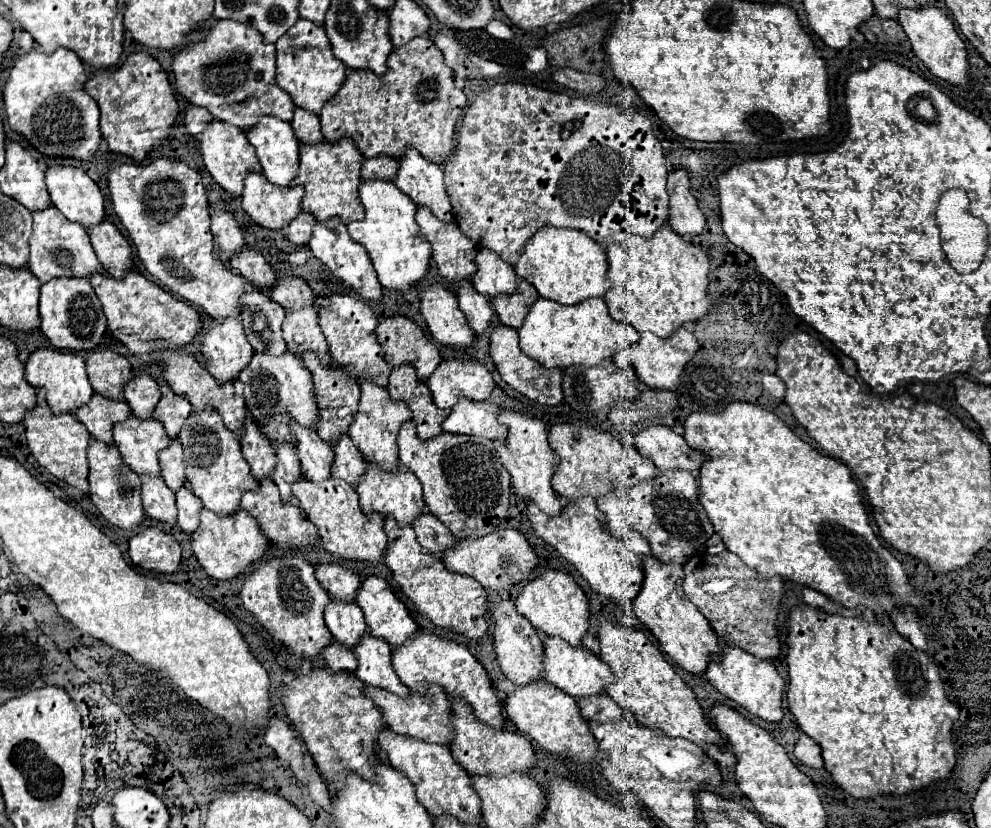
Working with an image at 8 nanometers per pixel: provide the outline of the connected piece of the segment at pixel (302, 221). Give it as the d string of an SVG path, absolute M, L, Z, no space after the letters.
M300 212L284 230L282 234L294 244L294 246L308 246L308 240L312 236L312 228L316 224L316 218L308 212Z

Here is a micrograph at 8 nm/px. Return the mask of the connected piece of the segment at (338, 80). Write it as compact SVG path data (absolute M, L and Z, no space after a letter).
M298 20L296 26L292 26L290 32L276 42L276 64L276 84L292 96L298 108L304 108L316 116L326 100L330 100L346 80L346 66L332 54L324 28L308 20Z

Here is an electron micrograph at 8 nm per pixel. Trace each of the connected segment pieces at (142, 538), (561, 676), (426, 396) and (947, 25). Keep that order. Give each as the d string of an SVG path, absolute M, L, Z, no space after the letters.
M156 526L146 528L130 540L130 560L144 570L172 574L180 564L180 544Z
M556 636L544 640L544 668L546 668L544 680L574 698L590 698L598 694L606 694L608 684L612 684L612 672L606 662L602 662L590 650L574 648Z
M410 364L392 368L388 392L394 400L406 402L412 410L412 422L416 424L416 434L424 438L436 438L444 434L442 422L448 418L448 410L438 408L432 402L432 394L426 384L416 380L416 370Z
M932 6L920 8L920 10L906 10L904 8L904 10L900 10L898 22L904 28L904 32L908 34L914 54L928 66L928 70L934 76L946 80L952 86L960 86L966 90L972 88L970 78L968 78L970 64L968 64L968 56L966 56L966 46L964 46L962 38L956 34L954 22L942 10L932 8Z

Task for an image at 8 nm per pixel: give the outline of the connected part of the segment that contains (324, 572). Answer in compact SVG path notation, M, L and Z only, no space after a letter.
M318 564L316 578L320 586L336 600L356 600L356 592L360 590L360 576L346 570L340 564Z

